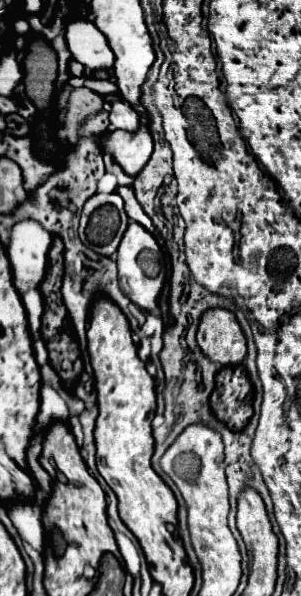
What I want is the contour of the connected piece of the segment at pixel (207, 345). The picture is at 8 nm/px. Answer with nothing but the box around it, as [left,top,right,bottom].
[197,308,247,366]

